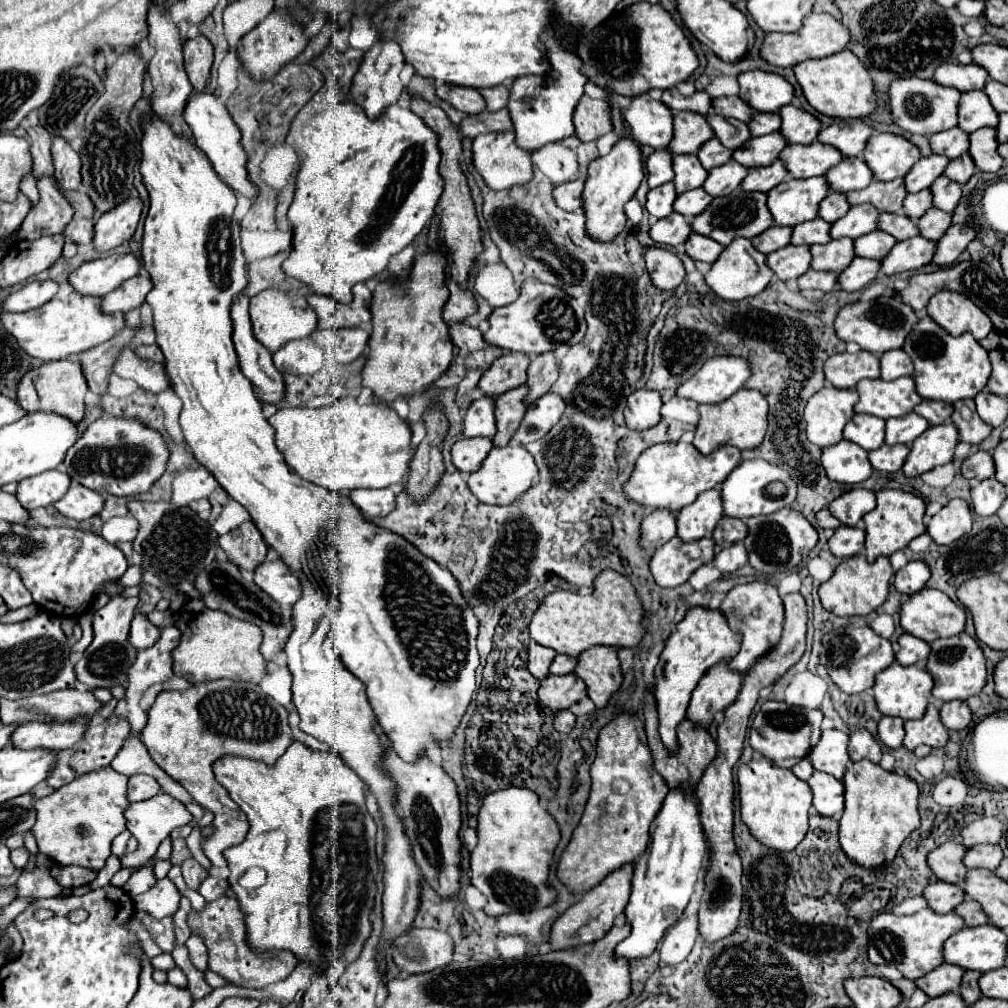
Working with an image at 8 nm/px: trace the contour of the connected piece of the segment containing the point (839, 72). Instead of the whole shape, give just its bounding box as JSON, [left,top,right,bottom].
[793,49,875,119]

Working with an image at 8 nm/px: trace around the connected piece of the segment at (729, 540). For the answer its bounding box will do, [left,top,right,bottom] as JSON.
[713,517,747,549]

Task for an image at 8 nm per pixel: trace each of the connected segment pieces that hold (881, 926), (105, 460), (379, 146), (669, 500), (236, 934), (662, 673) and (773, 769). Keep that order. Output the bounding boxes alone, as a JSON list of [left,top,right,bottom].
[[867,907,965,979],[65,417,169,495],[283,101,441,303],[625,443,741,511],[187,897,297,989],[655,607,741,749],[737,757,811,851]]

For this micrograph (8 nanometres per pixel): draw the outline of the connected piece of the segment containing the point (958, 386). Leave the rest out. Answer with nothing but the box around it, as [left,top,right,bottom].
[903,317,991,403]

